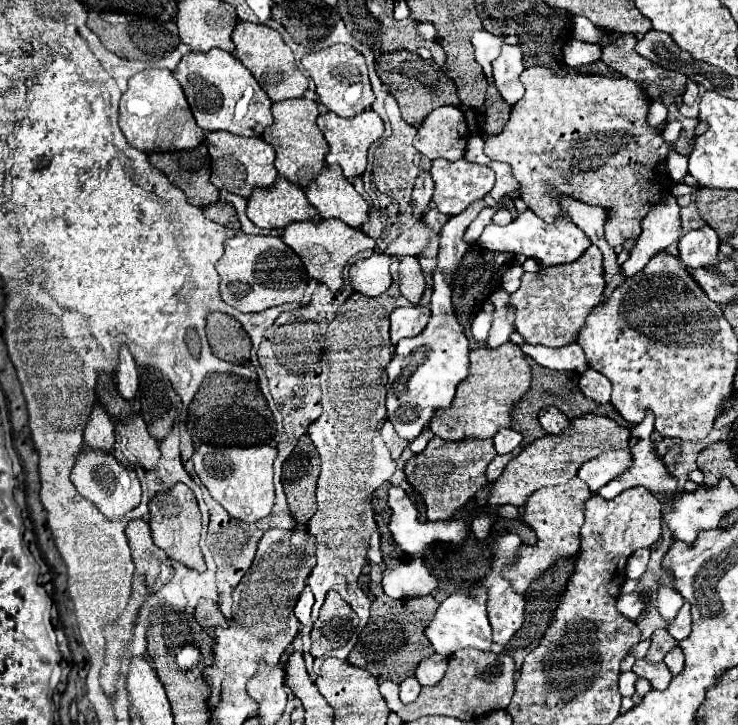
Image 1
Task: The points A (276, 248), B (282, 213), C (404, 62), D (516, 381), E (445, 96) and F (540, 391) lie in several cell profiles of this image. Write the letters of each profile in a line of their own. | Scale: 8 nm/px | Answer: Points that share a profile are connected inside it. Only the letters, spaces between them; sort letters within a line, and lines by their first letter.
A
B
C E
D
F

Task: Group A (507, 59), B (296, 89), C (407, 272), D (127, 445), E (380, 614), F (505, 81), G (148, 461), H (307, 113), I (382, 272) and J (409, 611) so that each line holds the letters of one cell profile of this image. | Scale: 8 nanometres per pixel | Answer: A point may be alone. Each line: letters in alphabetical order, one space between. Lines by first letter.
A F
B
C
D G
E J
H
I

